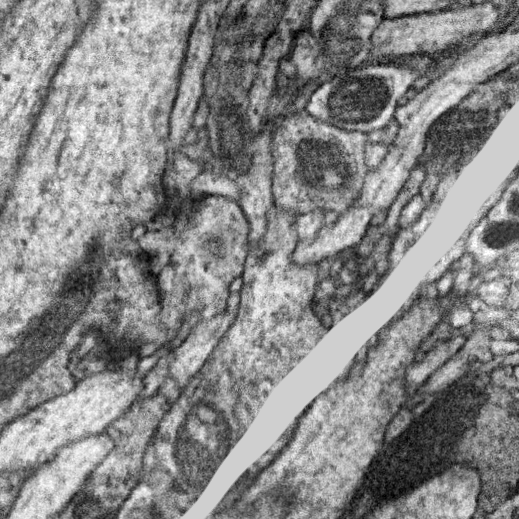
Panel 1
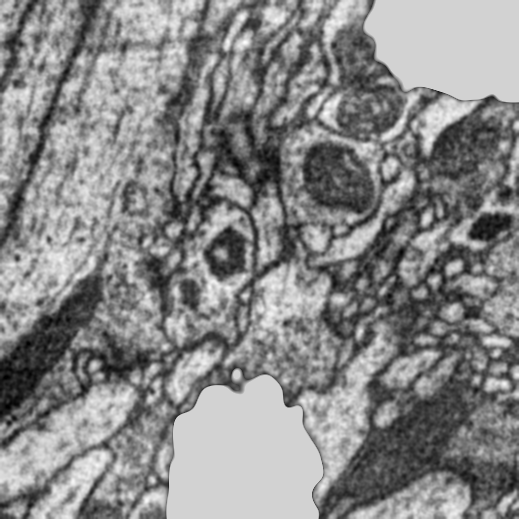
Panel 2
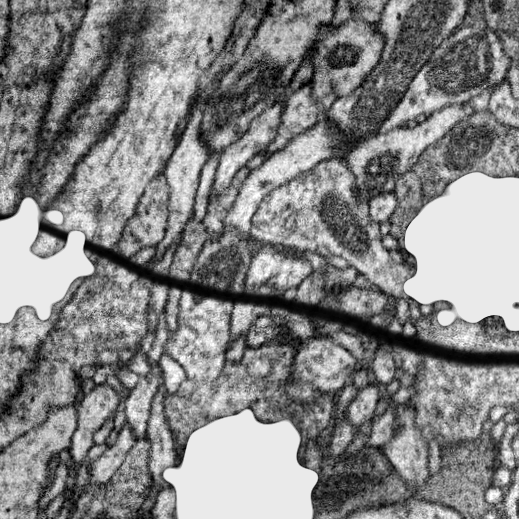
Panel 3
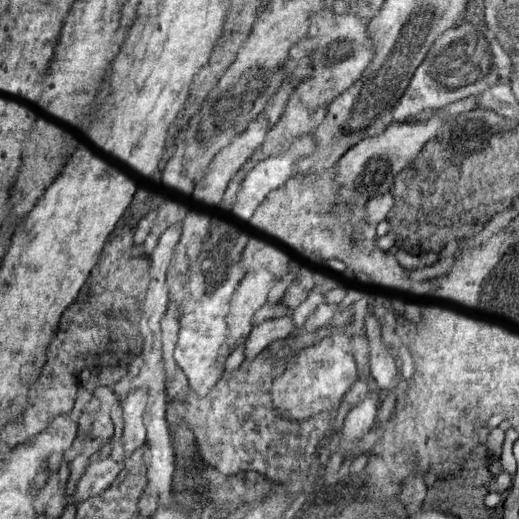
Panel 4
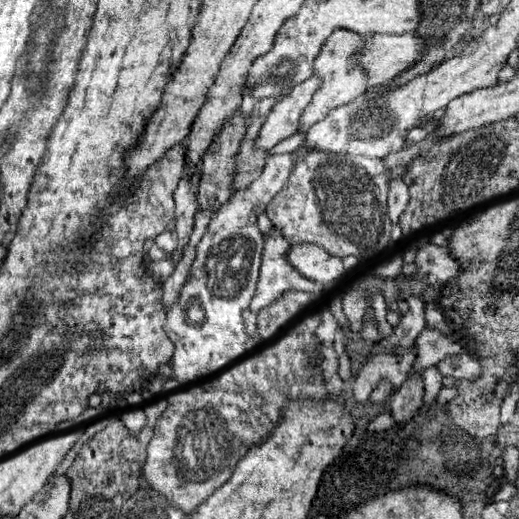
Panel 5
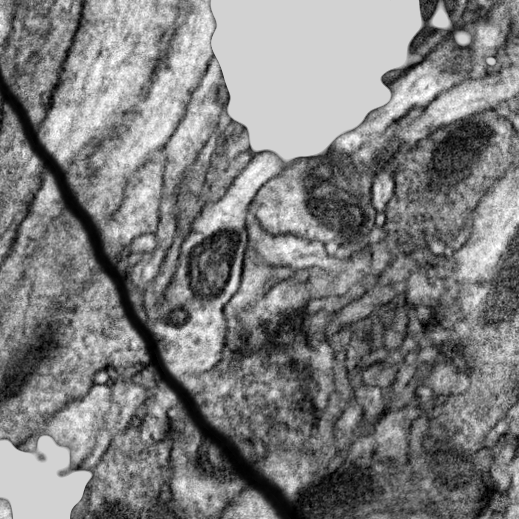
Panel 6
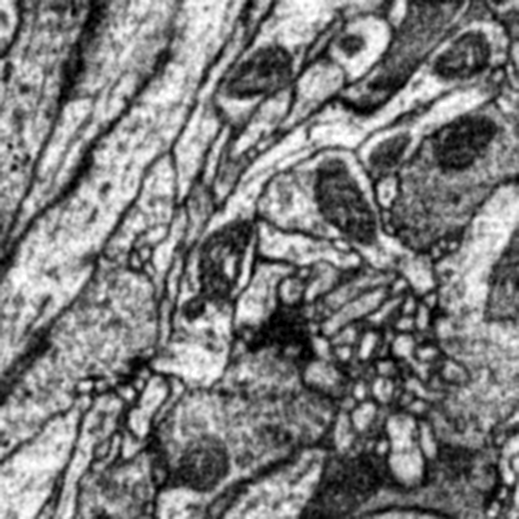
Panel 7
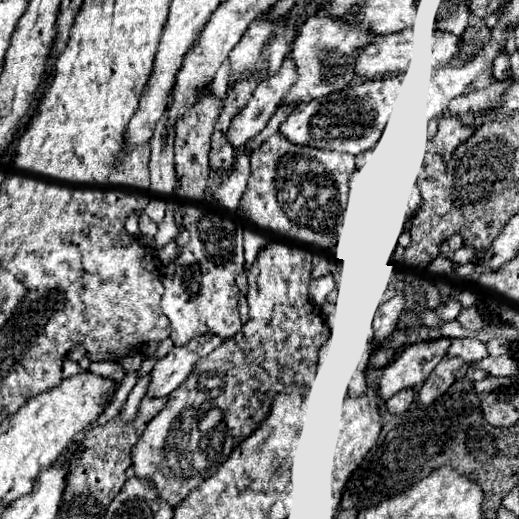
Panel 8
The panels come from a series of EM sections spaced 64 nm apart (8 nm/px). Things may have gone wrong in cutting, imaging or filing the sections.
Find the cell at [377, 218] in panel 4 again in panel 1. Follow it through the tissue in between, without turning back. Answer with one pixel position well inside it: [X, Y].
[374, 152]

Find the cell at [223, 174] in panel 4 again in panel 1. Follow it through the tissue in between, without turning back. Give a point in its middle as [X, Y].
[308, 55]

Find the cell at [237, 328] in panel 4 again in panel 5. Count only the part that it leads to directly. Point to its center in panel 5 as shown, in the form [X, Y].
[277, 274]

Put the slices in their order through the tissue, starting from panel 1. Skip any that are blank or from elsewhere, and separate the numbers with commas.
1, 2, 8, 5, 6, 7, 3, 4

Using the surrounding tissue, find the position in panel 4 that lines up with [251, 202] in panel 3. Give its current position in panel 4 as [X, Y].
[247, 205]

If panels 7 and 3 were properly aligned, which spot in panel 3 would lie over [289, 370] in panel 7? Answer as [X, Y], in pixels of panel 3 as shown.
[293, 353]

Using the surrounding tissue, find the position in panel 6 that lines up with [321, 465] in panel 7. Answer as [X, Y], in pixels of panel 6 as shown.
[297, 481]

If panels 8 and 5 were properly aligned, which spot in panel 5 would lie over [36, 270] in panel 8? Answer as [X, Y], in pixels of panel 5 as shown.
[63, 300]

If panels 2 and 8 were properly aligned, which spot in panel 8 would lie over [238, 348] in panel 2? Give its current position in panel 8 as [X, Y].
[239, 332]

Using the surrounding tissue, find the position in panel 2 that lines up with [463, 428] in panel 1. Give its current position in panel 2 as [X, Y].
[458, 424]

